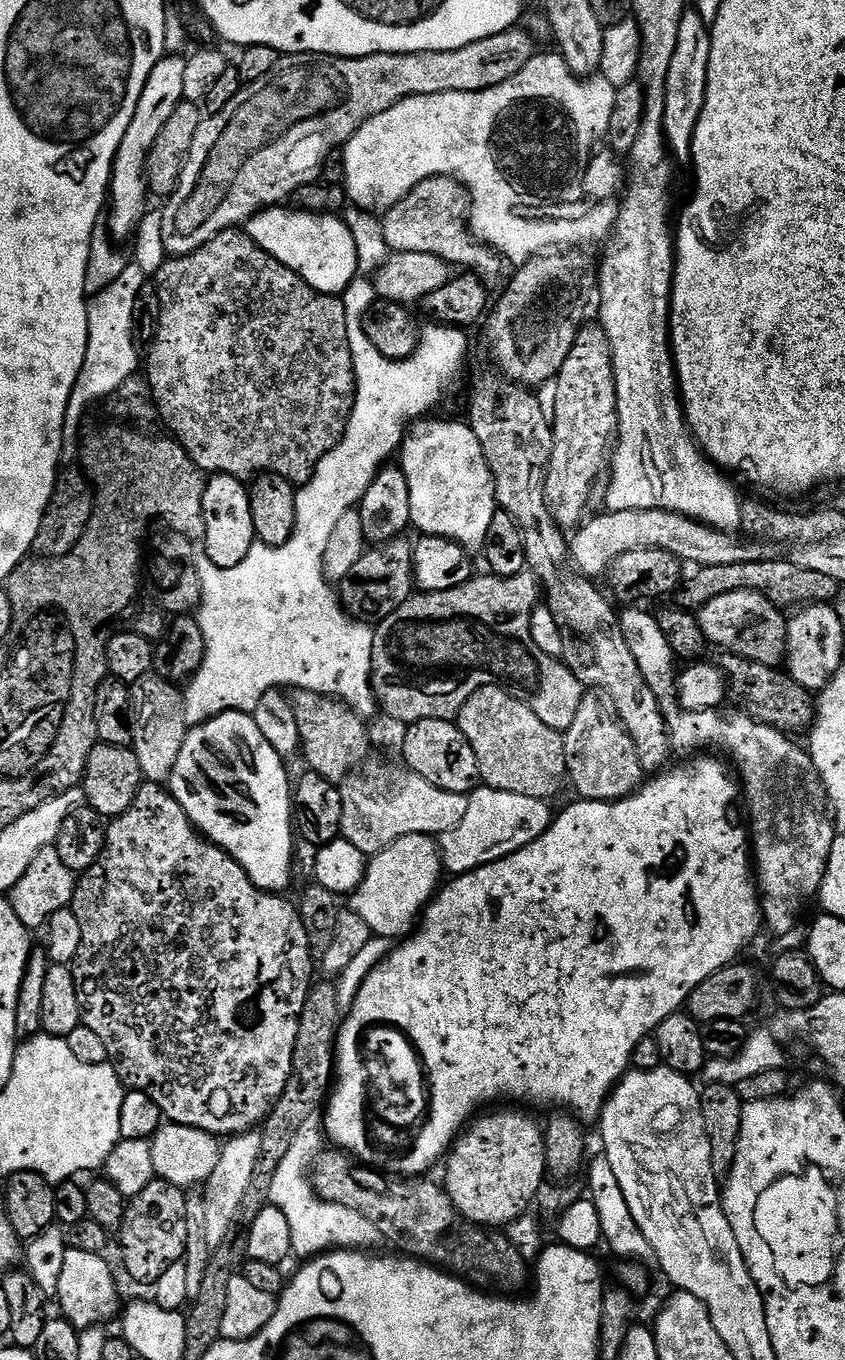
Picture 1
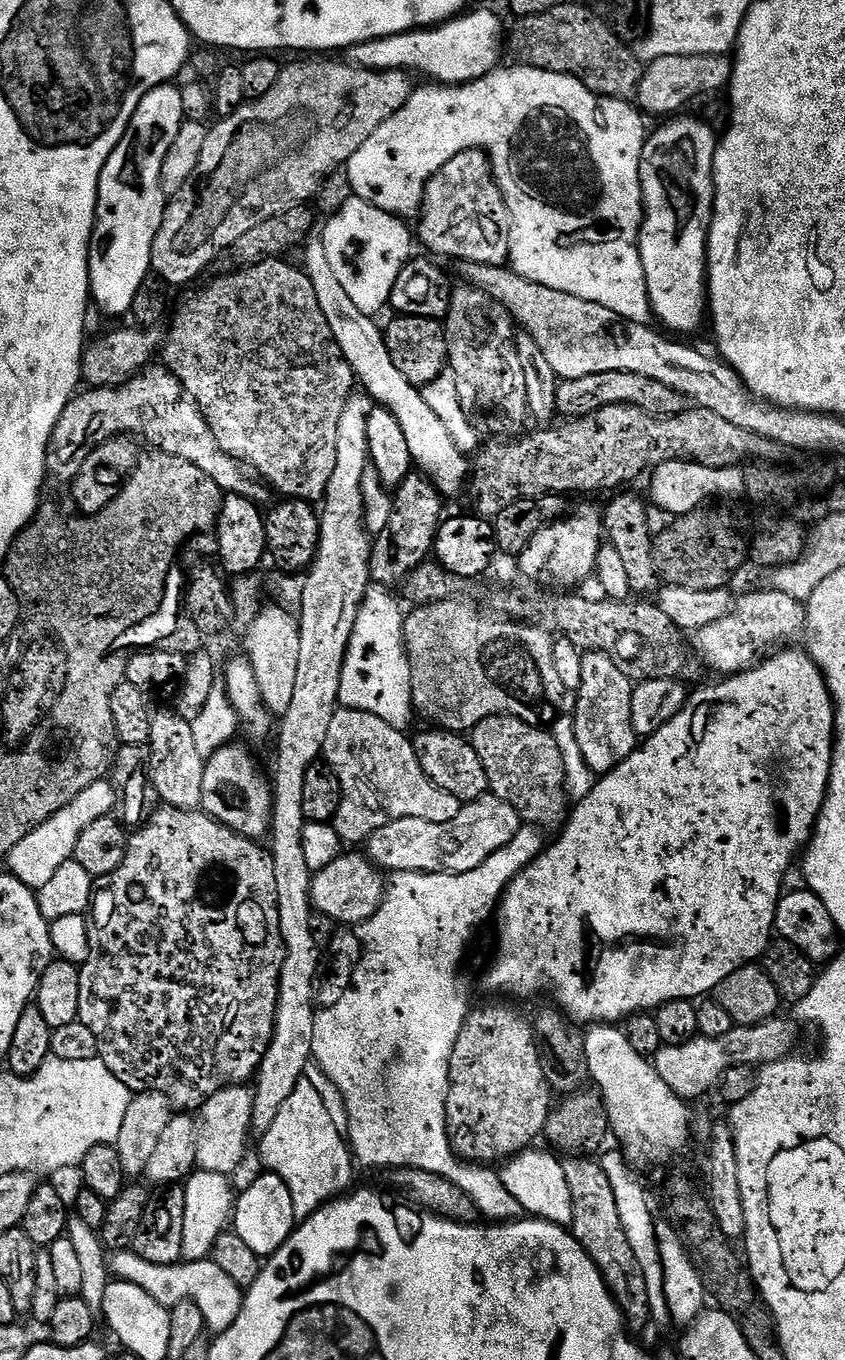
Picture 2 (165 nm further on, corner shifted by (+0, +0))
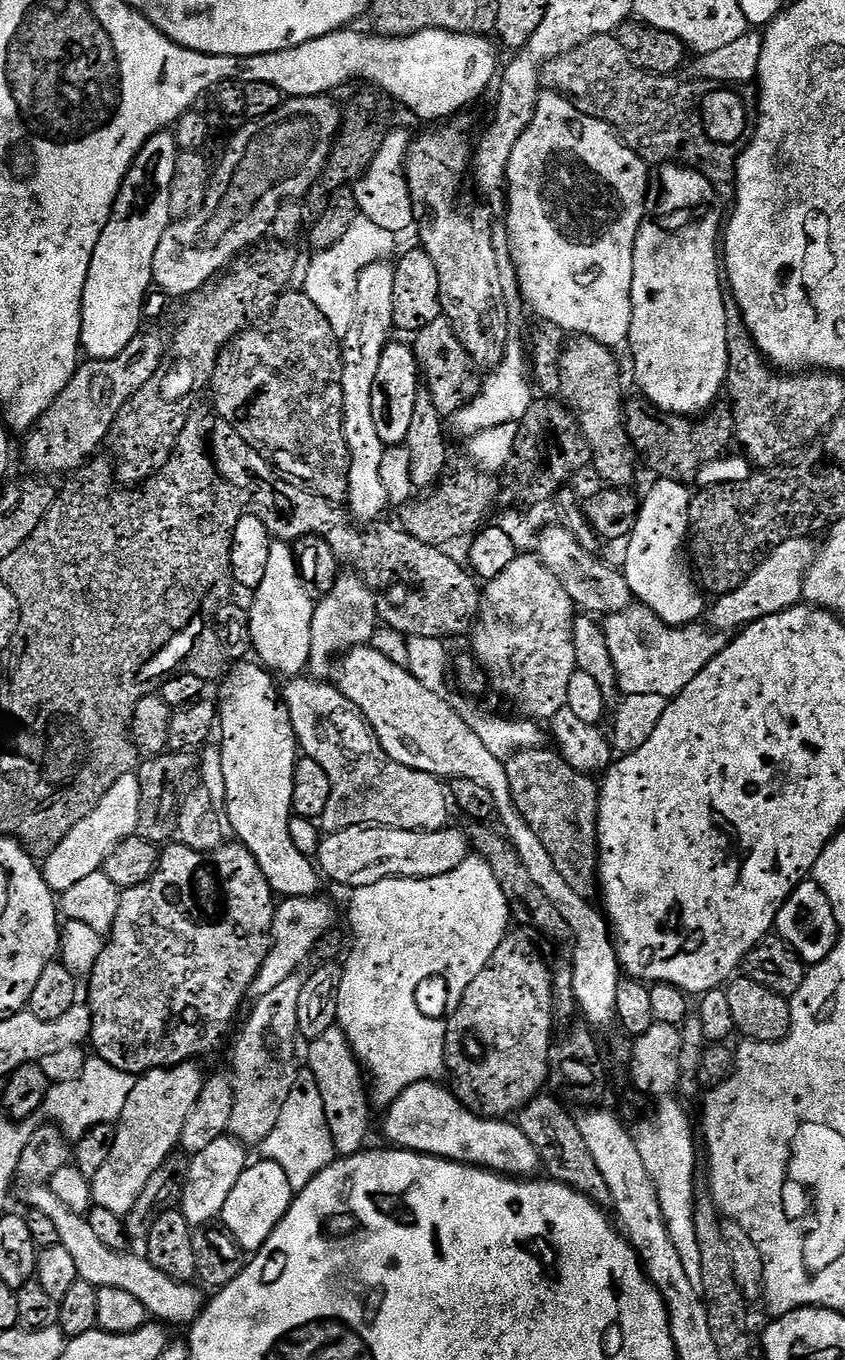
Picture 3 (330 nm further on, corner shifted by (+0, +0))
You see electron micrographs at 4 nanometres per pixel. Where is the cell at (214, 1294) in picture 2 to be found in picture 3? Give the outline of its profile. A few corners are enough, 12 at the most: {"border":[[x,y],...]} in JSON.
{"border":[[43,1183],[27,1207],[50,1214],[81,1280],[134,1294],[160,1322],[188,1326],[196,1286],[143,1255],[110,1250]]}

